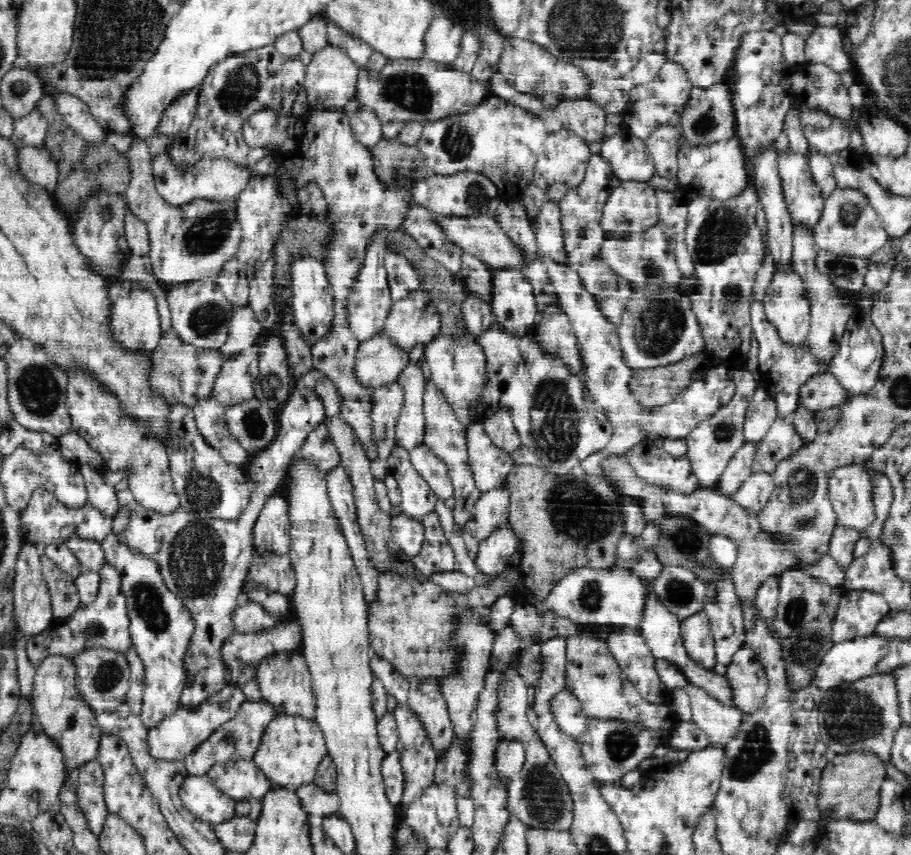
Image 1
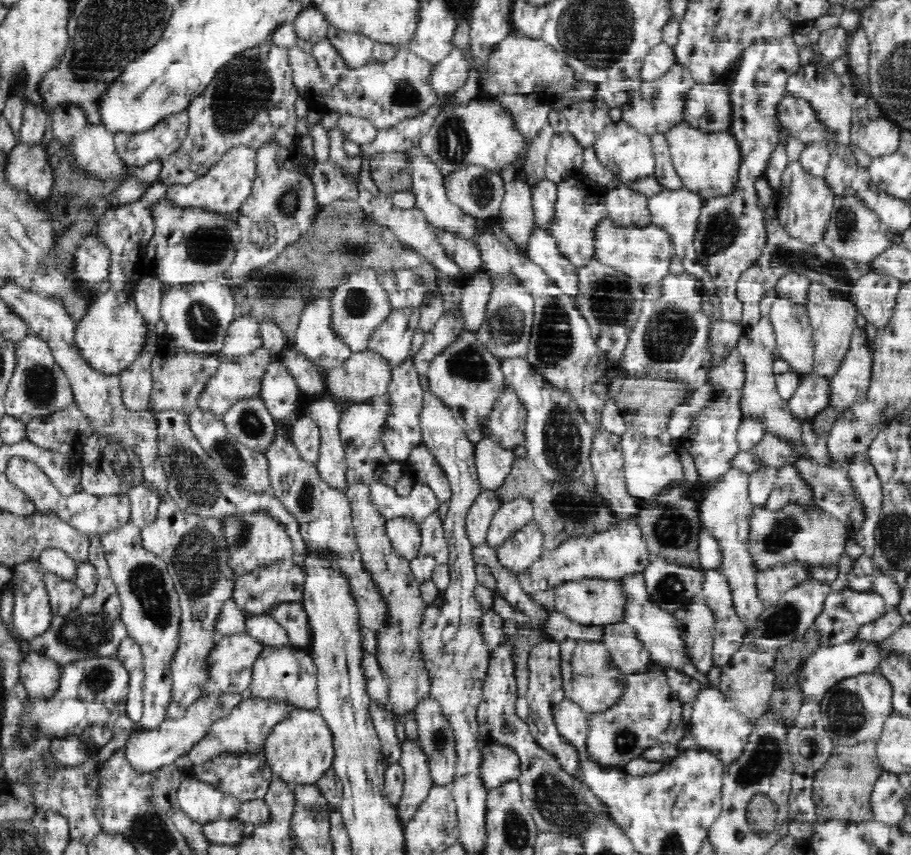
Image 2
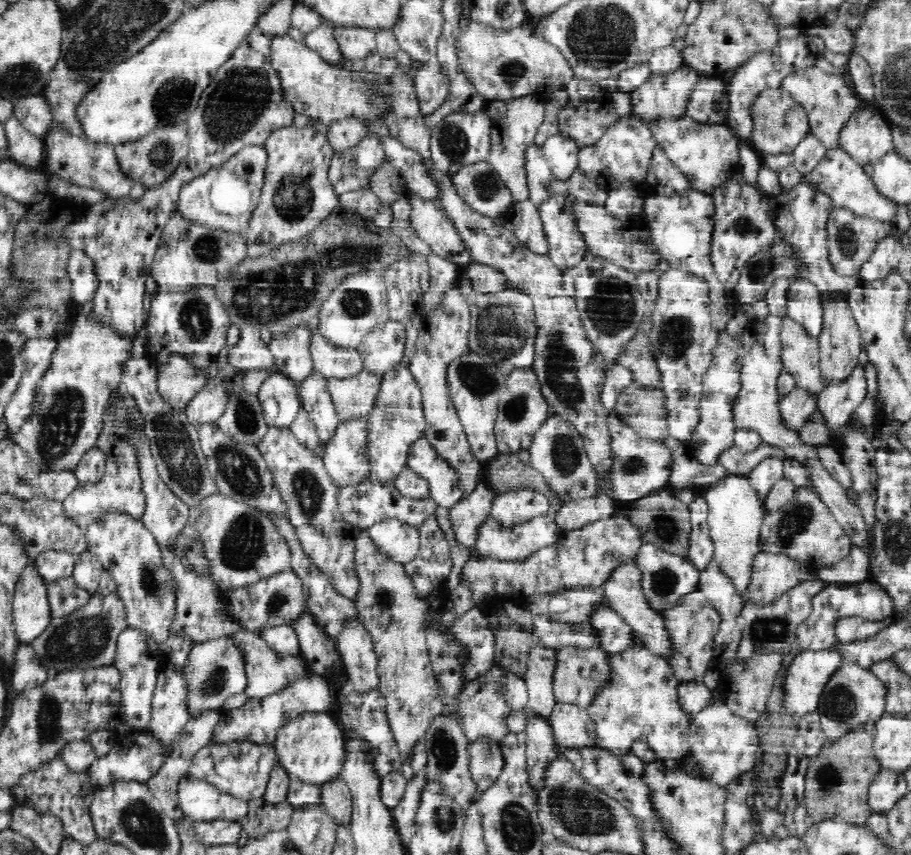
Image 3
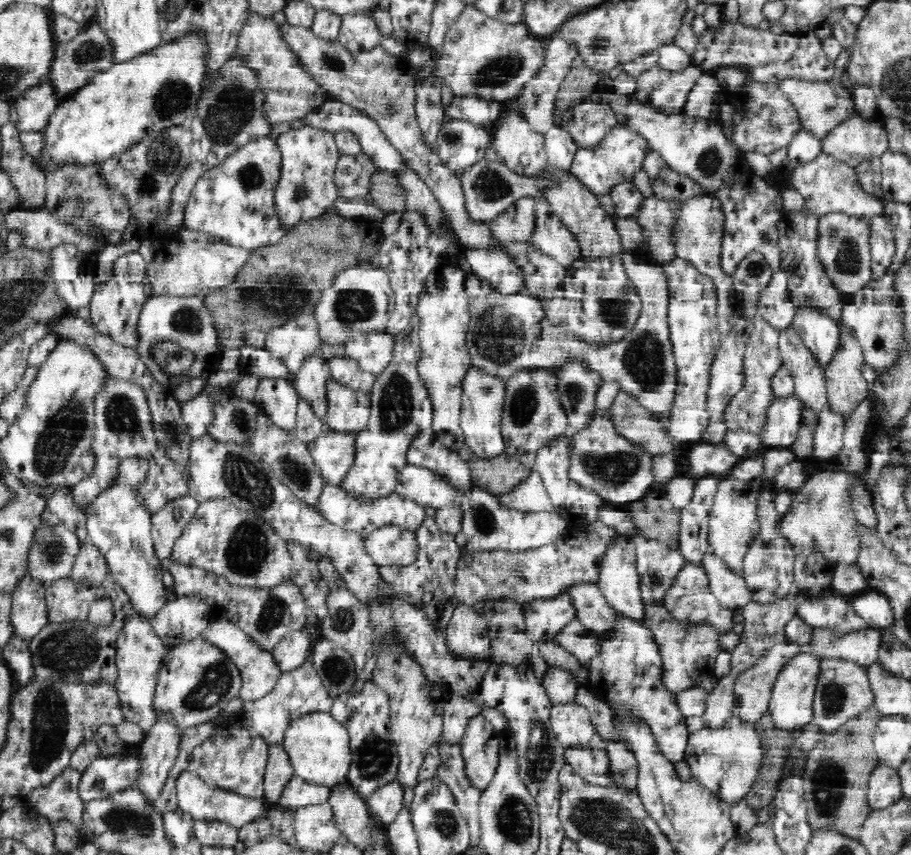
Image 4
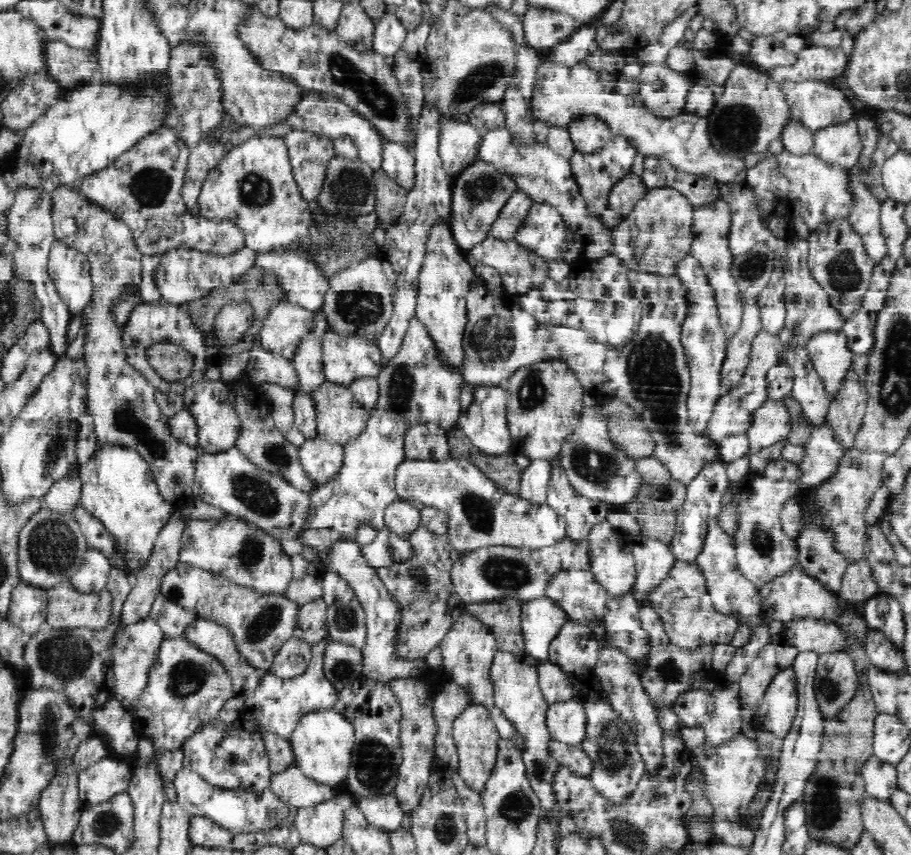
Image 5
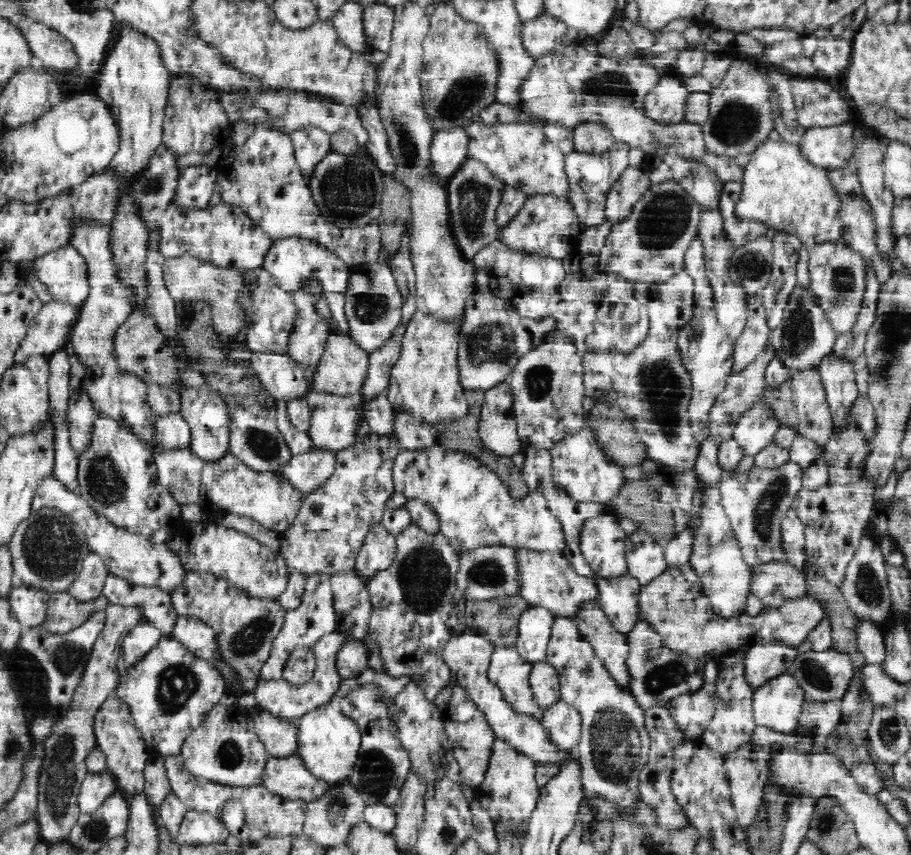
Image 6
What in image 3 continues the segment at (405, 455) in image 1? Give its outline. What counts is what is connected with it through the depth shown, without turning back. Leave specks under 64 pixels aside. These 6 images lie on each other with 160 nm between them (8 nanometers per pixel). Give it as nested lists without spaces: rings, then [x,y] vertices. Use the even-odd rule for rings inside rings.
[[[367,480],[357,484],[341,486],[337,488],[337,507],[344,519],[344,523],[350,525],[353,531],[367,530],[373,525],[390,519],[396,519],[410,527],[420,527],[428,516],[432,516],[437,508],[436,501],[431,497],[416,500],[404,496],[394,484],[382,485],[369,483]]]

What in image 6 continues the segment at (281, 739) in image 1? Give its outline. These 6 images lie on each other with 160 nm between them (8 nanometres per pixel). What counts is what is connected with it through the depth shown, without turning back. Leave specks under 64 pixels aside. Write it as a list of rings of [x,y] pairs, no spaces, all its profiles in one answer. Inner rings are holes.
[[[332,700],[308,711],[296,720],[299,748],[296,754],[302,757],[308,770],[320,780],[331,785],[347,780],[357,763],[362,735],[358,723],[346,716],[338,700]]]

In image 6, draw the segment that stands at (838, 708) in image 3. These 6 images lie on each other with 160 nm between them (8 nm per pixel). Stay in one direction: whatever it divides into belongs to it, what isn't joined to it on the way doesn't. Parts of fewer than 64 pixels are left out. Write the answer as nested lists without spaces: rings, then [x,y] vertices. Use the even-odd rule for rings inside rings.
[[[835,648],[821,651],[810,649],[797,651],[790,664],[788,674],[804,689],[806,701],[837,700],[840,702],[846,692],[850,678],[852,678],[853,666],[850,655],[839,653]]]

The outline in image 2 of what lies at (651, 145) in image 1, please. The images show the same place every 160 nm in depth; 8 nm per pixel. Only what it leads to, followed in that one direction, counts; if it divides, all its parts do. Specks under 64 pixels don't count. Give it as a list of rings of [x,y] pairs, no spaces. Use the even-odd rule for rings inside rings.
[[[652,135],[651,143],[655,156],[655,171],[653,176],[656,178],[656,182],[658,182],[663,189],[680,190],[680,188],[684,188],[685,185],[674,168],[665,135]]]

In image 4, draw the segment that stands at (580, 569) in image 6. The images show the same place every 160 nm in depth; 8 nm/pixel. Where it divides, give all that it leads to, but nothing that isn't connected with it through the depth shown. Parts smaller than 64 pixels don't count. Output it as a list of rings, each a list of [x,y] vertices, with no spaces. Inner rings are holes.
[[[560,436],[551,447],[540,448],[537,452],[534,469],[540,471],[547,495],[551,500],[551,509],[558,511],[565,518],[568,529],[591,527],[599,520],[598,512],[600,506],[606,502],[593,492],[588,492],[585,488],[578,486],[569,479],[567,468],[569,465],[569,454],[567,446],[570,437]]]

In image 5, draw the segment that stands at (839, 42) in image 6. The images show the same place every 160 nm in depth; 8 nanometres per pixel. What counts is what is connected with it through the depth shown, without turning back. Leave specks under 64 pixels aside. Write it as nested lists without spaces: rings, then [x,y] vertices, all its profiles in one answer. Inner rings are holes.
[[[806,39],[806,45],[797,54],[798,61],[792,67],[783,67],[767,71],[776,82],[824,81],[829,82],[845,72],[848,56],[838,48],[819,46]]]

